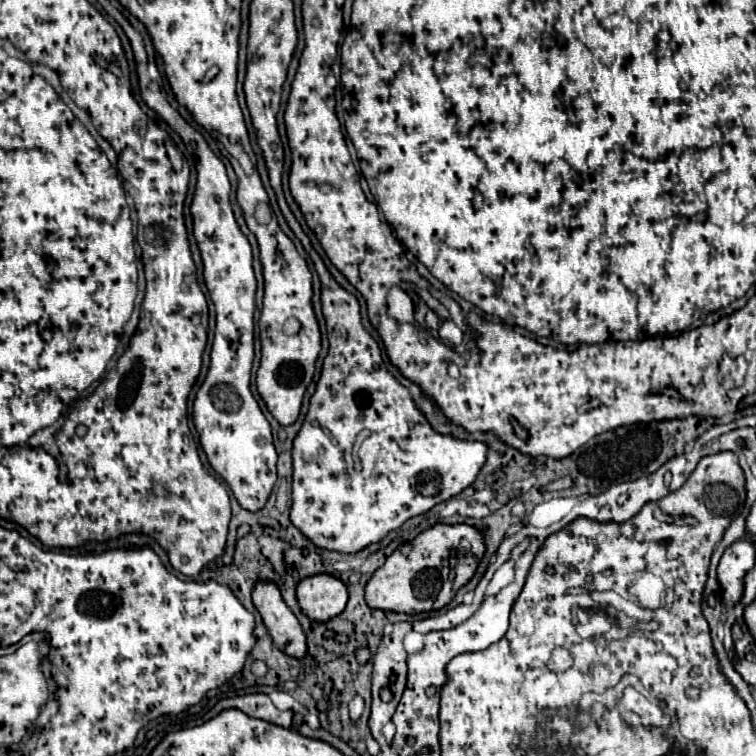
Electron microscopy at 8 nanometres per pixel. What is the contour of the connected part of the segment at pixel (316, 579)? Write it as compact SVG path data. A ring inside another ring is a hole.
M315 574L297 584L297 600L309 620L327 622L343 612L347 588L335 576Z

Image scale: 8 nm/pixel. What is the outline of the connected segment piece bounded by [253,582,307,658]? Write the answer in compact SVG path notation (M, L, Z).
M259 582L253 590L253 604L259 610L275 648L287 656L303 658L307 654L305 632L295 614L283 602L279 588L271 582Z

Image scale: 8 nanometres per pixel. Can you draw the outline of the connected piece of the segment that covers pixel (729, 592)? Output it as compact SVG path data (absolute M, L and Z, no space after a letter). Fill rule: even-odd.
M739 540L725 550L721 556L717 576L723 590L723 604L733 606L743 594L743 576L753 568L755 548L753 540Z

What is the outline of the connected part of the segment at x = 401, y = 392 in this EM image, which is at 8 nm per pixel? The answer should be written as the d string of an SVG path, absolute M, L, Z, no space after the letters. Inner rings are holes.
M293 216L287 224L301 240L305 252L311 256L321 280L321 310L327 322L329 352L323 360L321 378L301 430L293 440L293 506L289 518L317 548L353 554L369 544L381 542L391 530L405 520L431 510L435 504L449 500L475 482L479 470L487 460L487 444L479 440L457 440L449 434L439 434L431 428L425 414L415 406L409 390L395 380L387 370L379 344L363 328L359 300L351 296L325 268L321 256L313 250L309 236L303 232ZM357 434L365 434L361 446L353 446Z

